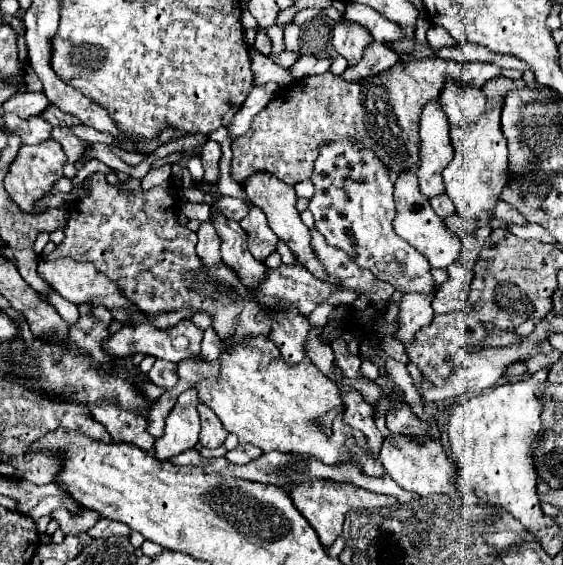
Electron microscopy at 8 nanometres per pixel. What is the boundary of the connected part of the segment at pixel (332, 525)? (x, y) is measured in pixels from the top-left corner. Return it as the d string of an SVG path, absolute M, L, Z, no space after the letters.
M314 480L312 484L296 486L290 492L290 498L292 498L294 506L300 510L300 514L310 522L310 526L318 534L318 538L320 538L320 542L322 542L324 548L330 548L334 544L334 540L342 534L344 516L348 512L386 508L386 506L396 506L398 504L398 500L392 498L392 496L376 494L376 492L370 492L370 490L352 486L352 484L338 484L338 482L326 482L326 480Z

